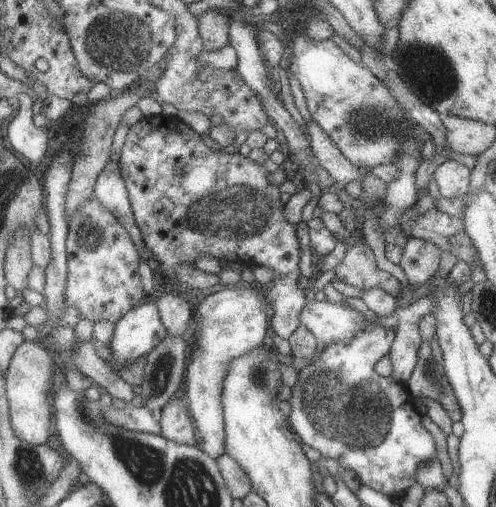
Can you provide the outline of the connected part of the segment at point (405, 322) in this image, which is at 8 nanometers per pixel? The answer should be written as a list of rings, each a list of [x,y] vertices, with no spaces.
[[[428,293],[404,309],[395,309],[394,315],[398,319],[398,325],[388,351],[391,366],[389,376],[394,381],[406,383],[410,377],[416,365],[416,353],[421,343],[417,321],[423,315],[431,313],[434,307],[434,299]]]

